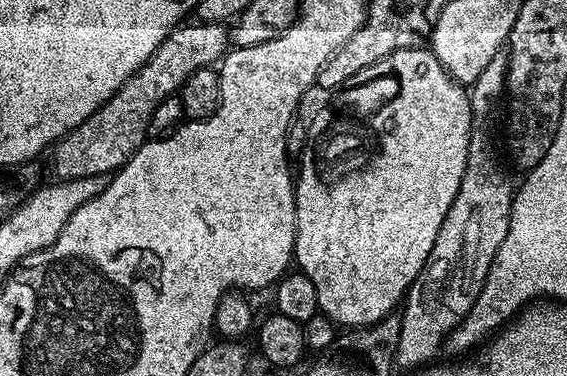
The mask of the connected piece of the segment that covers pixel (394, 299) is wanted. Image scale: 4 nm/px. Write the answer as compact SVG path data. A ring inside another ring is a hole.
M425 46L405 47L376 61L376 65L368 65L368 69L360 69L360 73L341 88L342 103L346 109L353 112L358 107L354 91L362 81L388 81L388 73L400 75L402 93L380 117L384 127L380 129L384 151L358 153L358 119L353 113L326 115L308 123L304 148L306 164L296 171L296 267L298 263L297 270L316 285L319 312L342 329L370 327L379 323L405 300L406 292L428 261L428 253L432 253L436 233L440 233L440 225L444 225L444 217L448 217L452 201L456 201L468 161L470 131L476 122L467 88L456 82L444 65L440 65L433 50Z

